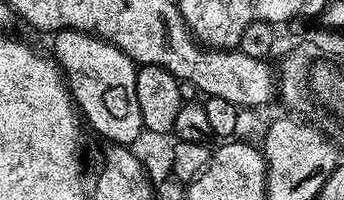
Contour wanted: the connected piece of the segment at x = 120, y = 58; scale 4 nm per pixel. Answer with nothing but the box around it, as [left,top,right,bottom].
[51,29,145,146]

